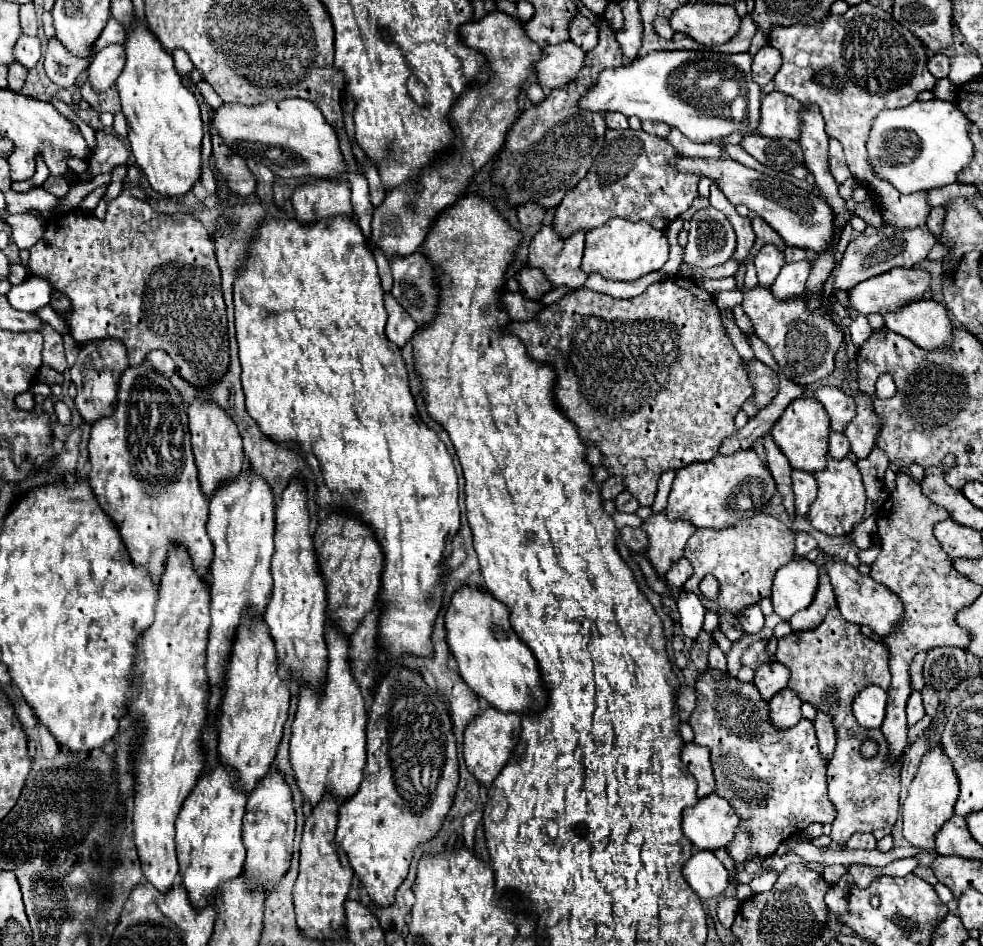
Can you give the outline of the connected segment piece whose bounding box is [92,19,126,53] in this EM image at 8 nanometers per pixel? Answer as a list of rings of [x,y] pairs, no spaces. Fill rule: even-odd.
[[[110,19],[108,25],[104,27],[104,31],[100,33],[100,37],[94,41],[92,53],[98,53],[100,49],[104,49],[104,47],[108,47],[112,43],[124,43],[124,37],[126,37],[124,27],[116,19]]]

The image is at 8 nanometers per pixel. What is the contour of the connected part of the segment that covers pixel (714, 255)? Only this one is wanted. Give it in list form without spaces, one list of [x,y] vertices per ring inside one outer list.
[[[708,207],[690,219],[684,263],[694,267],[716,267],[732,259],[736,251],[736,233],[722,211]]]

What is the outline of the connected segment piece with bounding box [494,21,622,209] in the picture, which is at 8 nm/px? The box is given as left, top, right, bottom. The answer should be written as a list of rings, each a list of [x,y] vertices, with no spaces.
[[[604,21],[600,25],[600,41],[592,51],[586,53],[586,65],[578,79],[562,89],[554,89],[540,105],[526,109],[512,125],[506,137],[506,147],[496,159],[494,171],[494,181],[506,187],[506,199],[510,203],[522,205],[534,201],[546,209],[556,207],[562,197],[588,173],[594,157],[604,147],[604,131],[608,127],[602,113],[580,107],[580,97],[584,97],[594,87],[598,75],[604,69],[616,69],[620,65],[620,45]]]

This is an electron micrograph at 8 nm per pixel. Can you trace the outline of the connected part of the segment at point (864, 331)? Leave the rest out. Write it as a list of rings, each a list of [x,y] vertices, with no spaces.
[[[860,315],[860,317],[856,317],[852,321],[852,325],[850,325],[850,339],[852,339],[852,343],[856,347],[860,347],[862,341],[864,341],[864,337],[868,337],[870,333],[872,333],[872,327],[870,327],[866,315]]]

